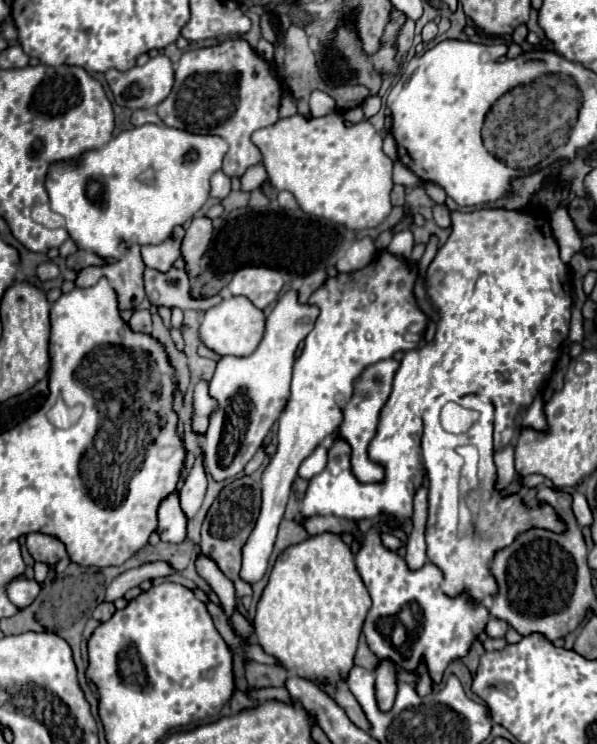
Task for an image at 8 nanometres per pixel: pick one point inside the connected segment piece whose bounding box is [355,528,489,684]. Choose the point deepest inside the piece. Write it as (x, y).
(411, 622)

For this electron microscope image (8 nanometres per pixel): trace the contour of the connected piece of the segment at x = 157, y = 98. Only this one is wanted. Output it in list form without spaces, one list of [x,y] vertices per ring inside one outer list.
[[[165,54],[151,58],[145,66],[135,66],[127,72],[107,70],[107,84],[119,106],[139,110],[157,106],[173,88],[173,64]]]

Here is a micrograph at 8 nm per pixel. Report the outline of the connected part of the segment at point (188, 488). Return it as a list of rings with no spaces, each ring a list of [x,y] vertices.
[[[197,452],[193,466],[187,470],[187,476],[183,478],[183,482],[179,486],[181,508],[185,508],[185,514],[189,518],[193,518],[197,514],[197,510],[205,498],[205,492],[207,492],[207,474],[205,474],[205,466],[203,466],[203,454]]]

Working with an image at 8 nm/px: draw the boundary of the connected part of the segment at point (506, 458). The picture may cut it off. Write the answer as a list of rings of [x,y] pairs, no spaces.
[[[509,444],[505,450],[495,452],[493,456],[495,460],[495,468],[497,468],[497,480],[495,480],[495,492],[501,488],[505,488],[509,482],[513,482],[517,478],[515,466],[513,466],[513,446]]]

